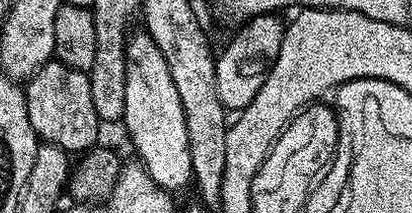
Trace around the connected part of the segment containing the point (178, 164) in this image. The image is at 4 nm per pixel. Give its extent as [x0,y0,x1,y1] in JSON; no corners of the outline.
[123,29,193,193]

